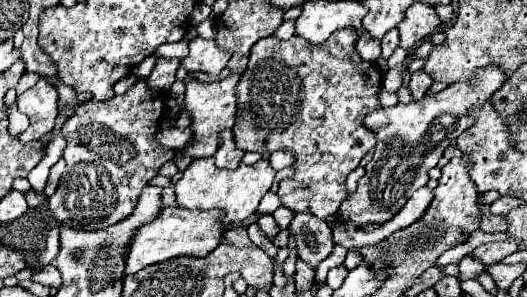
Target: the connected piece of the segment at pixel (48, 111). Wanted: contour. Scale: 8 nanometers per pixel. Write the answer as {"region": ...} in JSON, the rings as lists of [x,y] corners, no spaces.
{"region":[[[38,81],[34,87],[18,95],[16,107],[18,111],[26,113],[30,117],[30,127],[18,135],[22,143],[38,141],[42,135],[50,133],[54,127],[54,119],[58,115],[58,93],[52,87],[52,83]]]}

